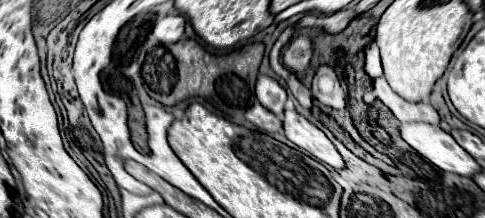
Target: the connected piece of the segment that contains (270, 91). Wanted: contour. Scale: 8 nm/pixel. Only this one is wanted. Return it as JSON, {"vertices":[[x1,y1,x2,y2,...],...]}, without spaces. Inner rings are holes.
{"vertices":[[260,76,256,82,256,98,264,108,270,108,276,116,284,116,286,90,270,76]]}

